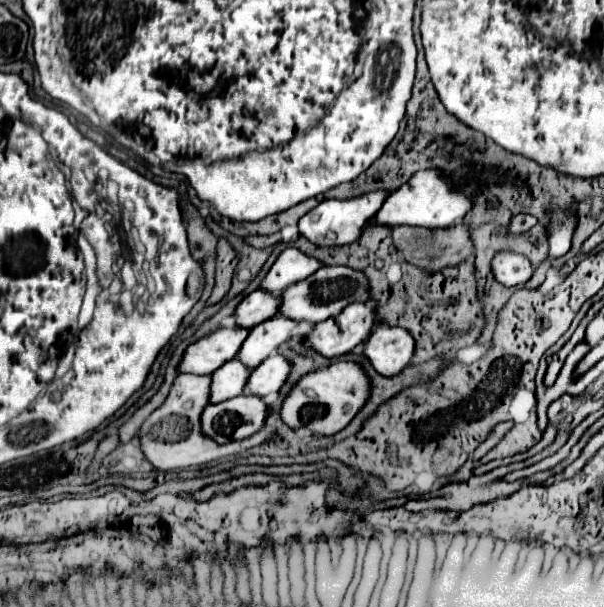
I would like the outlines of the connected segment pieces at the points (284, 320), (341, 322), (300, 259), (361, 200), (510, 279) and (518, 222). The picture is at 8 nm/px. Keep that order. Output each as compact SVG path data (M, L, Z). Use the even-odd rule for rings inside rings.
M275 315L269 321L263 321L261 325L255 325L245 339L237 359L243 361L247 367L257 367L261 365L273 351L277 351L289 337L297 321L289 317Z
M353 303L341 315L317 323L305 345L319 351L323 357L341 357L369 339L369 333L379 323L379 313L373 305Z
M287 247L269 269L261 287L269 289L271 293L281 293L281 289L287 289L289 285L313 275L321 267L325 265L321 265L315 257L309 257L295 247Z
M373 191L373 193L365 193L361 197L353 197L345 201L339 201L339 199L323 201L299 221L299 233L305 235L315 245L323 245L323 247L353 243L357 241L357 237L361 237L361 229L377 215L377 209L381 209L381 205L385 203L385 197L389 197L389 193Z
M505 251L497 253L497 257L493 259L493 273L499 283L503 283L505 287L513 287L513 285L523 285L531 279L533 265L529 263L527 257Z
M519 214L512 219L507 228L507 232L509 235L513 236L521 235L521 233L527 232L536 223L536 217L529 214Z

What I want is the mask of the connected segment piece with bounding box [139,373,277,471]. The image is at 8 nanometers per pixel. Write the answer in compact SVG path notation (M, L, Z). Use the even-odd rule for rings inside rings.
M181 373L171 387L171 393L167 401L143 423L139 439L143 443L143 453L147 461L155 465L157 471L169 471L173 469L185 469L185 467L199 467L207 461L221 459L227 455L233 455L237 451L247 451L251 447L257 447L261 443L271 441L277 435L275 427L263 427L259 433L243 439L243 441L233 441L227 445L217 445L213 439L205 437L201 433L201 409L207 405L209 397L209 385L211 385L211 375L191 375L191 373ZM171 455L171 463L169 463Z

